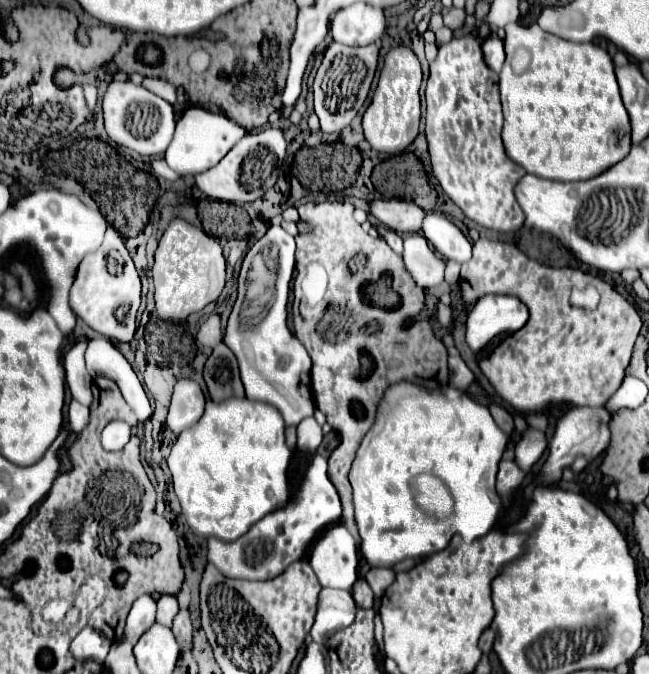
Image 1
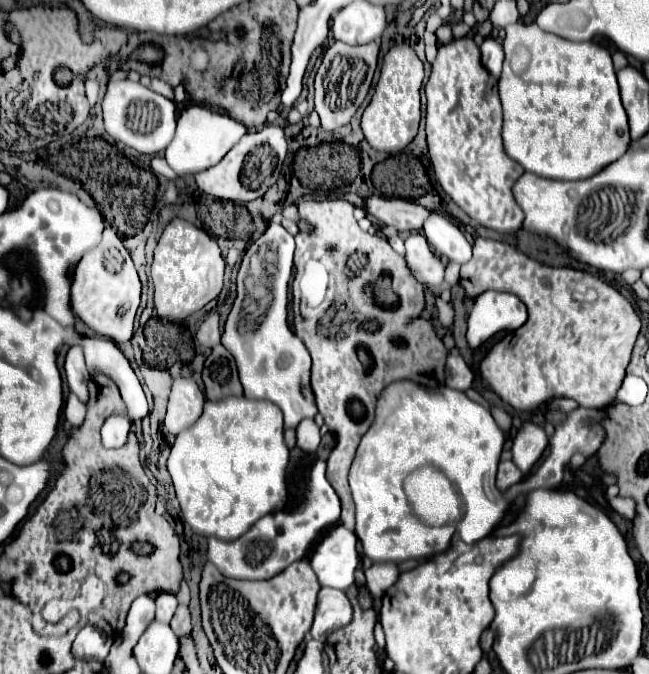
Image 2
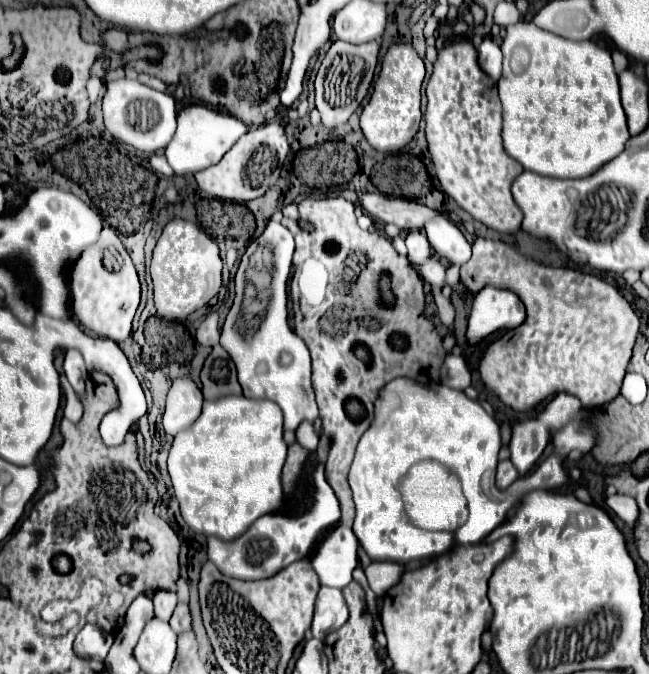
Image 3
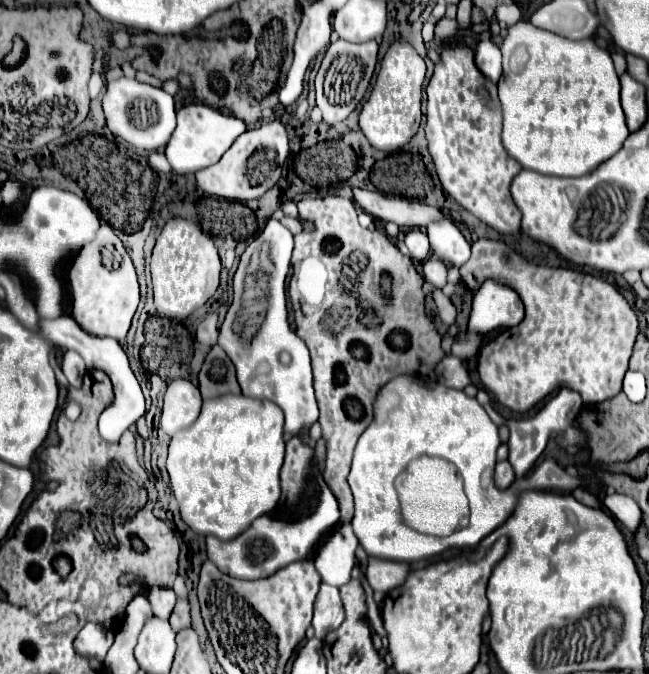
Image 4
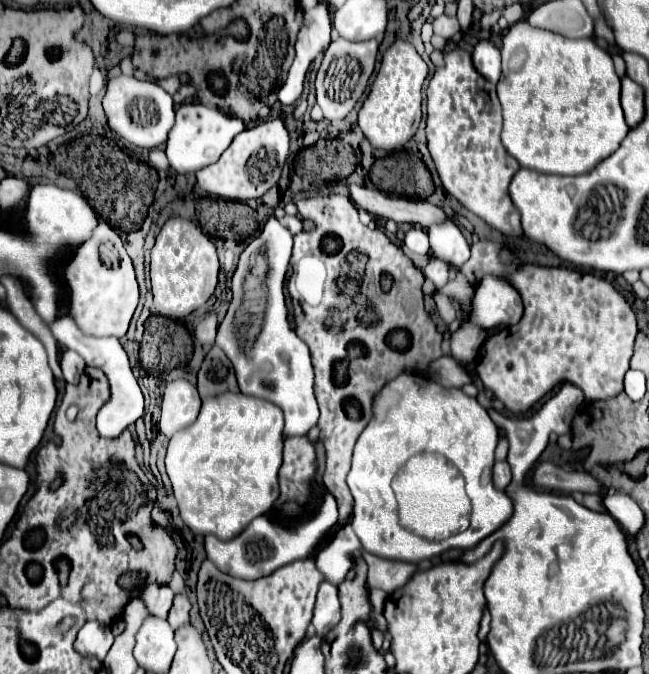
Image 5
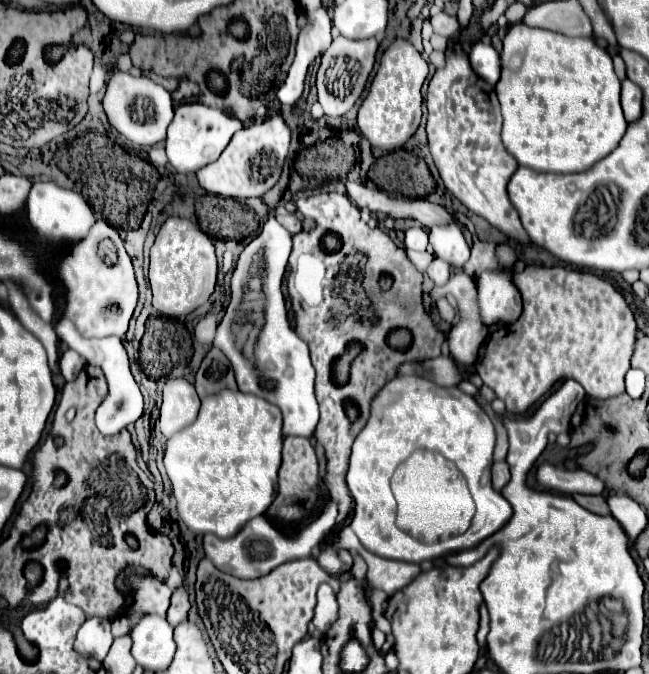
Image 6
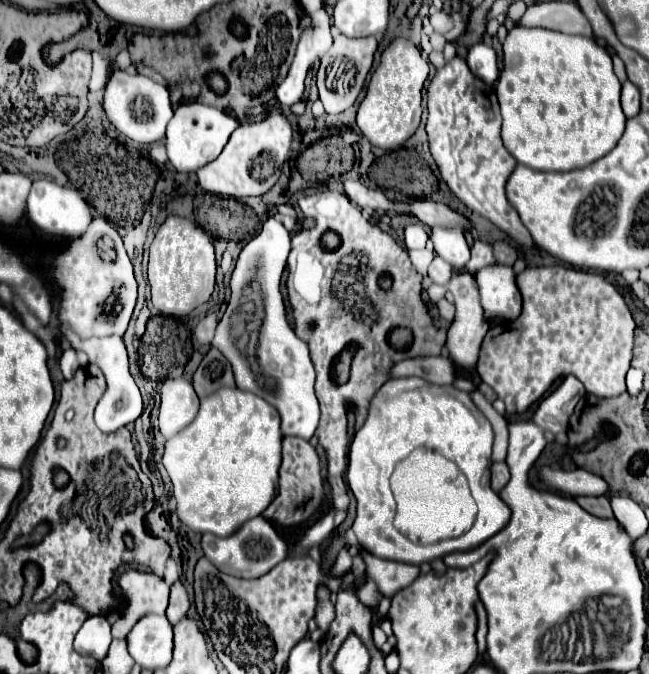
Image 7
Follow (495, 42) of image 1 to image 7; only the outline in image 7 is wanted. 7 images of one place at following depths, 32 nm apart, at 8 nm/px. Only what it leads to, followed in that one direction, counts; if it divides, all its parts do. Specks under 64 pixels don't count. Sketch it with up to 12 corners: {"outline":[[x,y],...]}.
{"outline":[[484,42],[472,46],[466,60],[486,84],[498,80],[498,56]]}

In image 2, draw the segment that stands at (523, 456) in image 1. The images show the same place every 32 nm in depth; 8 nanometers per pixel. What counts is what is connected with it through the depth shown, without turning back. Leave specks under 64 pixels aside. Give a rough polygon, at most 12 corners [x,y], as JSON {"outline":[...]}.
{"outline":[[526,421],[513,437],[513,462],[529,474],[546,446],[544,428]]}

